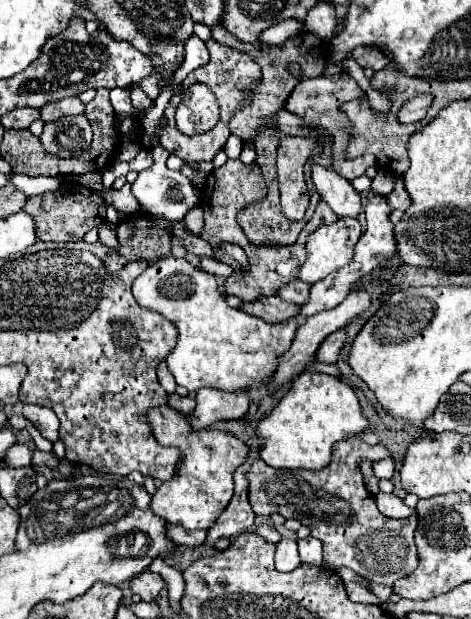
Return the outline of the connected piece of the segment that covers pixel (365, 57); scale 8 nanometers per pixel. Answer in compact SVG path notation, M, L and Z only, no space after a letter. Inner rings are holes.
M357 47L357 51L351 53L351 59L355 59L359 63L361 69L373 69L373 71L381 71L389 59L373 47Z

